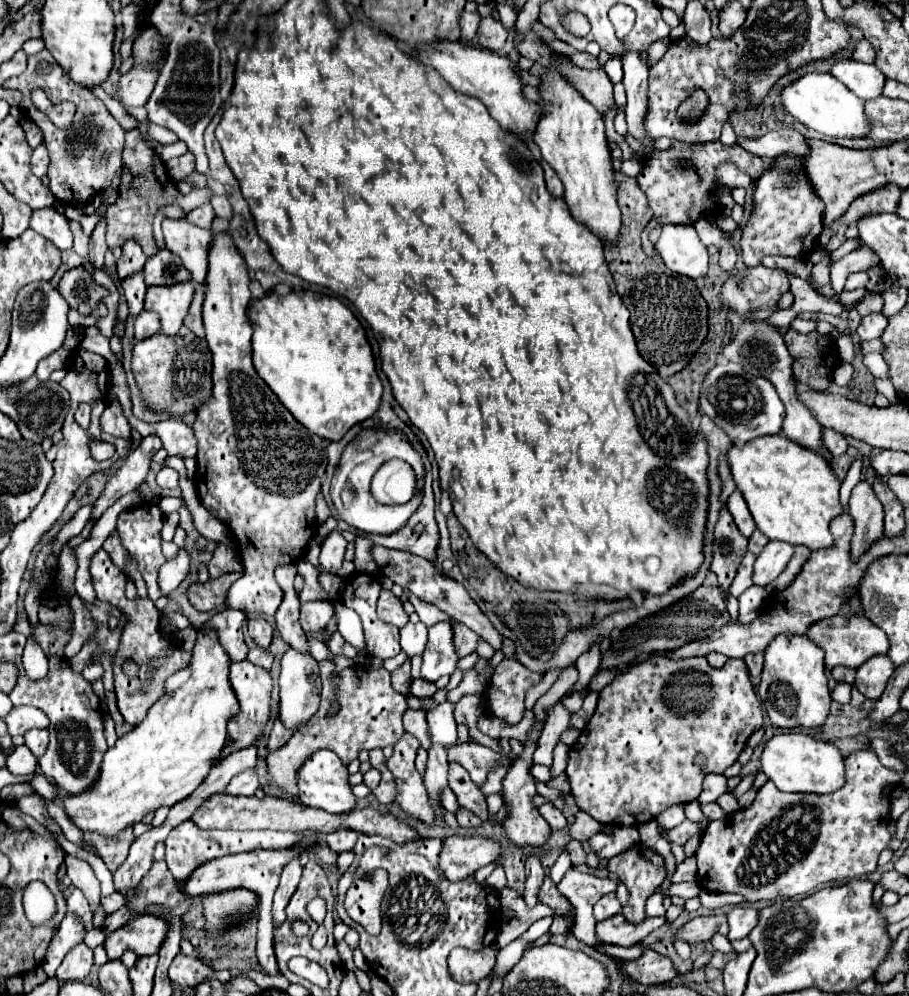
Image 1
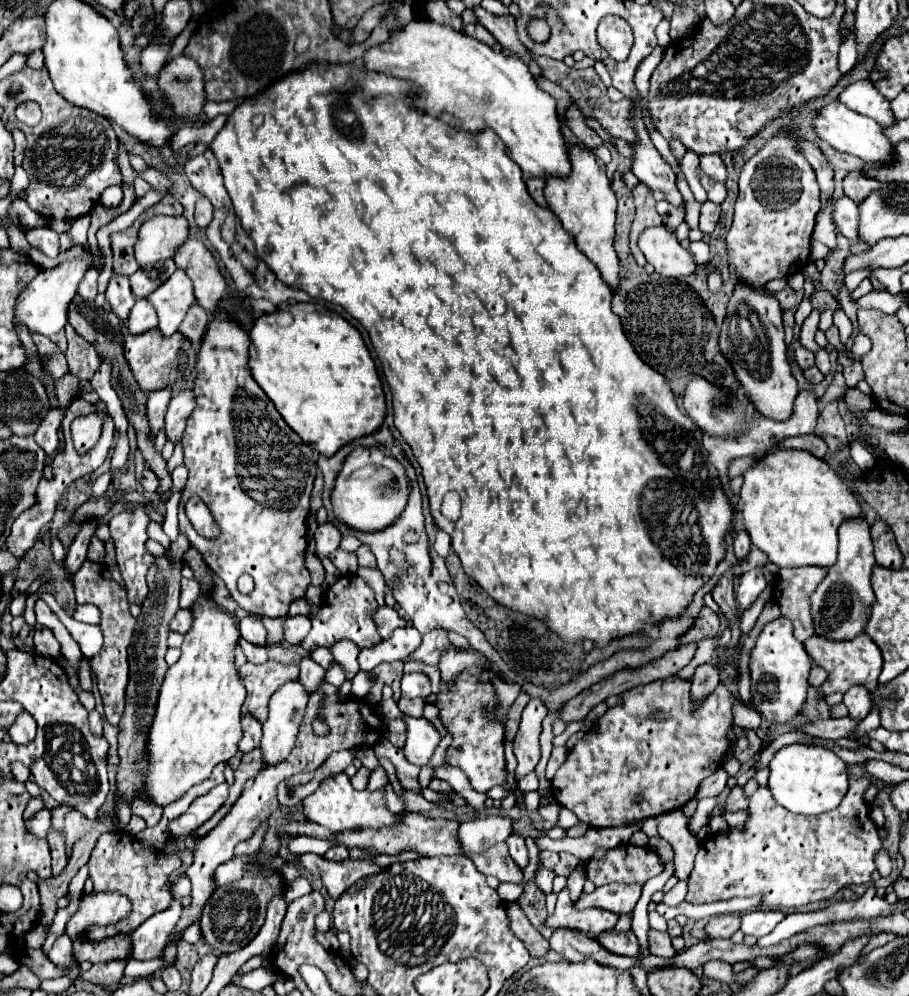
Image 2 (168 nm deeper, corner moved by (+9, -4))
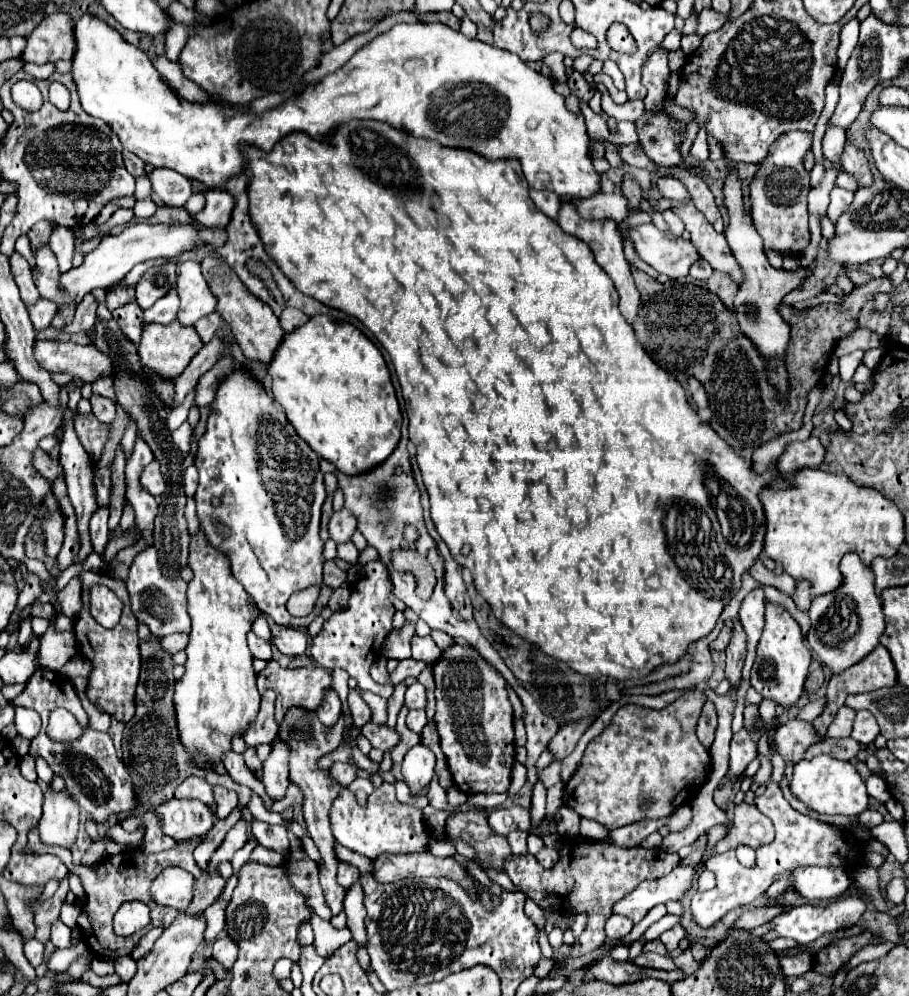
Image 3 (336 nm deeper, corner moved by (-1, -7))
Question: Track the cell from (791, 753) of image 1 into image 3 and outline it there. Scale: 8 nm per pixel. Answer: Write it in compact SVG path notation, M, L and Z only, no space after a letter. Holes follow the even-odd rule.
M829 755L801 759L793 769L789 789L791 789L793 797L797 797L801 803L805 803L811 811L815 811L819 815L855 817L861 811L865 811L867 803L869 803L865 783L863 783L863 777L859 775L859 771L849 761L841 761L841 759L835 759Z

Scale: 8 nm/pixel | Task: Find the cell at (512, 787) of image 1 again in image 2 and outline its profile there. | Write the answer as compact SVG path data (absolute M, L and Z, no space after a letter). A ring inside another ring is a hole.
M531 700L525 710L519 724L519 732L513 740L515 756L517 756L517 780L523 778L527 772L533 772L533 768L539 762L539 734L541 734L541 720L547 716L545 704L541 700Z

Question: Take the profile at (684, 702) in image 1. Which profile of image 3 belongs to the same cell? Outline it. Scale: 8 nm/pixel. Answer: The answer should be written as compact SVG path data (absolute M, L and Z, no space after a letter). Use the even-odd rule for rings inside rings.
M690 690L661 711L637 705L623 705L615 713L607 729L587 745L577 771L565 785L563 803L571 807L579 817L593 819L605 825L609 831L641 821L643 817L649 819L667 817L677 807L691 803L695 799L695 793L705 785L705 779L711 773L709 749L703 747L695 735L695 725L706 700L707 696L702 691ZM645 799L653 799L653 807L647 813L641 813L641 803Z

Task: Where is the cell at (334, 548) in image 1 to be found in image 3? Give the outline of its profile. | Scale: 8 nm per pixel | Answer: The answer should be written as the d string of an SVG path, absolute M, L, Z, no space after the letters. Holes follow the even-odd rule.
M347 509L333 513L333 517L329 519L329 535L337 545L351 541L351 535L355 533L355 529L357 529L357 519Z

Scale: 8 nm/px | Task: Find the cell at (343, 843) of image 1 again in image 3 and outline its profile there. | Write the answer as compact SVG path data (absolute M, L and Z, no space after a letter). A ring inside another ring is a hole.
M341 861L339 863L339 873L337 873L337 881L347 889L347 887L351 887L351 883L355 883L355 879L359 877L359 869L355 867L355 865L351 865L351 863L345 863L345 861Z

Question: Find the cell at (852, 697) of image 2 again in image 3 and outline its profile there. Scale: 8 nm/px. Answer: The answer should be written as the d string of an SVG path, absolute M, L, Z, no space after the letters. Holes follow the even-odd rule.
M865 709L857 711L857 717L853 721L851 737L857 739L859 743L867 745L867 743L873 743L877 735L879 735L879 727L877 727L877 721L873 719L873 713L869 713Z

